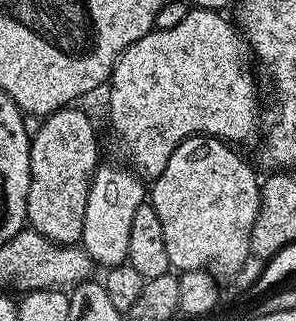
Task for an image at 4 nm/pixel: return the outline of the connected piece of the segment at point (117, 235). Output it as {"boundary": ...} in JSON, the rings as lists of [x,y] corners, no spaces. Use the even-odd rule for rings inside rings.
{"boundary":[[[110,163],[99,166],[88,193],[88,209],[84,209],[84,229],[80,246],[91,262],[102,269],[118,267],[128,260],[128,240],[136,209],[147,202],[148,187],[129,166],[117,167]]]}

